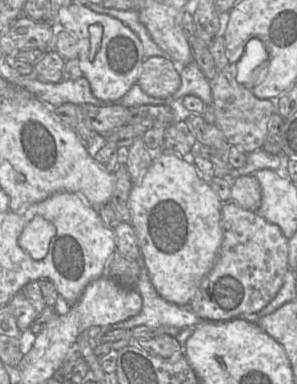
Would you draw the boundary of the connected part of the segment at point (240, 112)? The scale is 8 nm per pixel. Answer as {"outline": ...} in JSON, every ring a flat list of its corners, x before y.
{"outline":[[229,64,209,81,215,124,221,129,231,146,236,146,249,154,263,148,268,123,275,112,275,100,257,98,253,94,253,89,237,81,240,71,243,71,240,65]]}

